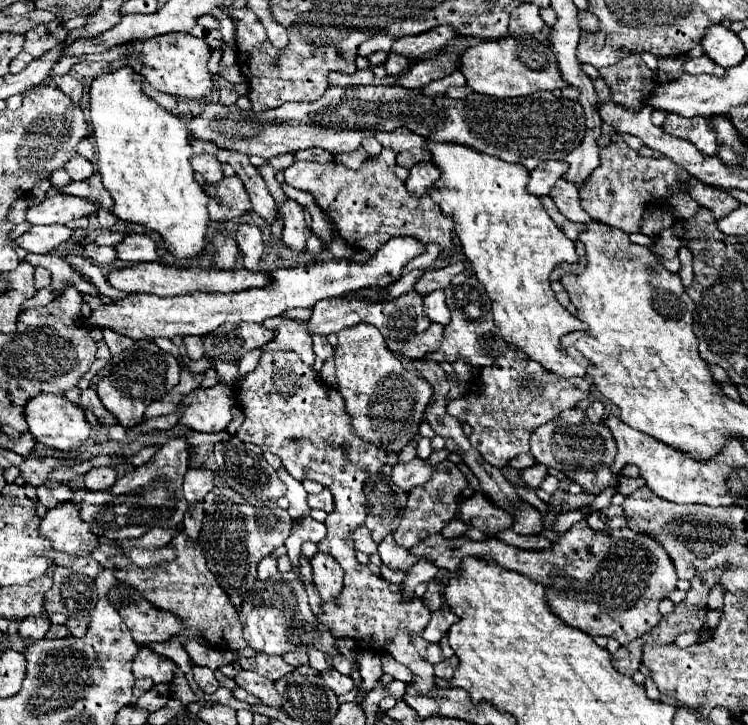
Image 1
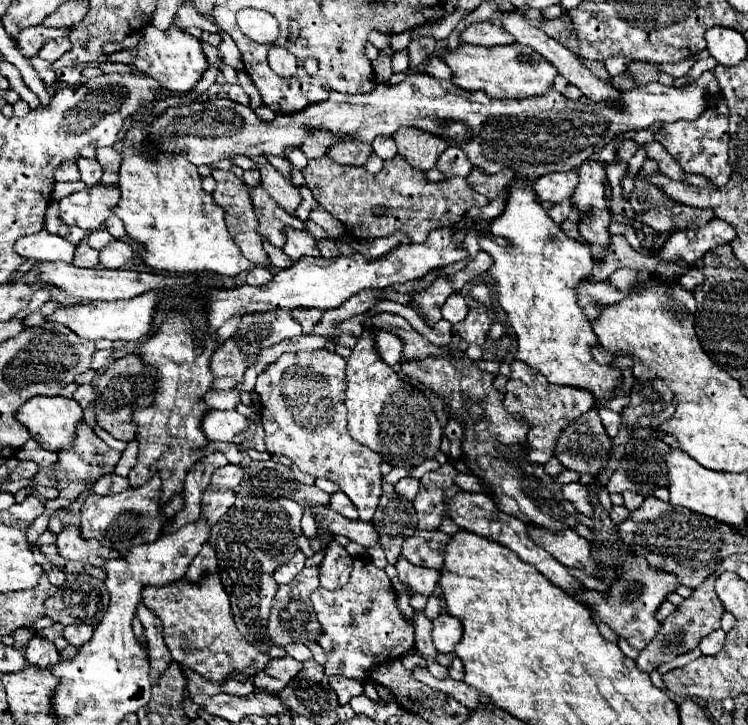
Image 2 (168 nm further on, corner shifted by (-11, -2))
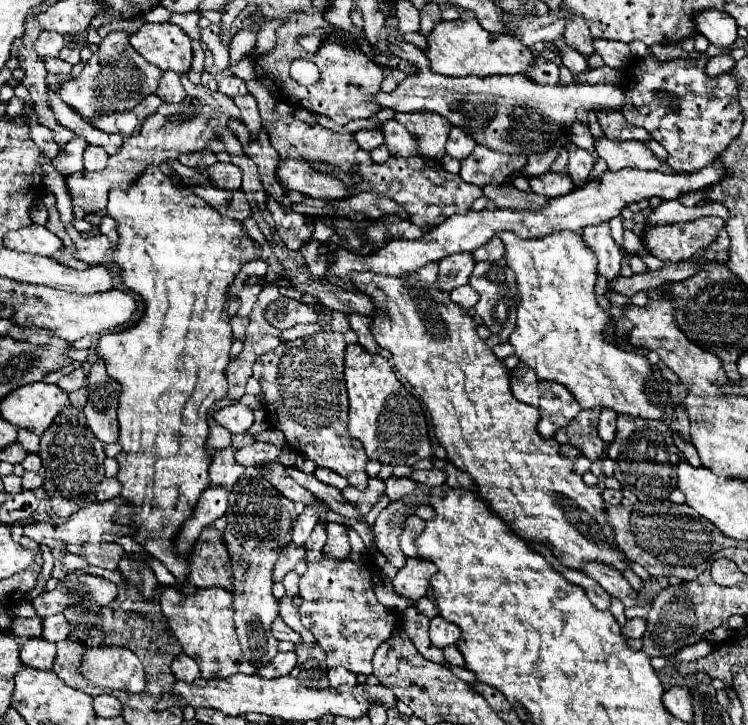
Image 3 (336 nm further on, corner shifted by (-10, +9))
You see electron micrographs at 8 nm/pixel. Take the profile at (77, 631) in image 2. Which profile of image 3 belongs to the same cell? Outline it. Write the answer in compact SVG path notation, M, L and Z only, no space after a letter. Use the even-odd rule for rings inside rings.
M62 614L56 616L46 616L42 620L42 638L50 640L50 642L60 642L66 640L70 632L70 624L66 622L66 618Z

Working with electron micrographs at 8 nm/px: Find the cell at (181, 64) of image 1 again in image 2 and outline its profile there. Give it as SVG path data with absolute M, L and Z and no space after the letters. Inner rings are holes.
M176 16L173 18L169 29L159 31L157 27L149 25L149 27L143 29L143 35L141 35L137 47L115 51L111 55L105 55L105 59L111 61L111 63L131 65L131 67L139 69L141 73L151 75L155 81L159 81L159 85L163 89L167 89L171 93L179 93L179 95L187 95L189 91L193 91L195 85L203 79L203 73L209 67L207 57L205 57L203 47L201 47L201 41L193 35L183 33L176 26Z

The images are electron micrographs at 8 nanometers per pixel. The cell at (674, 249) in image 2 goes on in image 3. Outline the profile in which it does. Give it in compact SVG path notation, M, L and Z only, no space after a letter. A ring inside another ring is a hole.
M706 216L692 222L678 222L666 226L646 226L642 242L646 250L658 260L680 262L708 248L718 238L722 226L724 220L716 216Z

